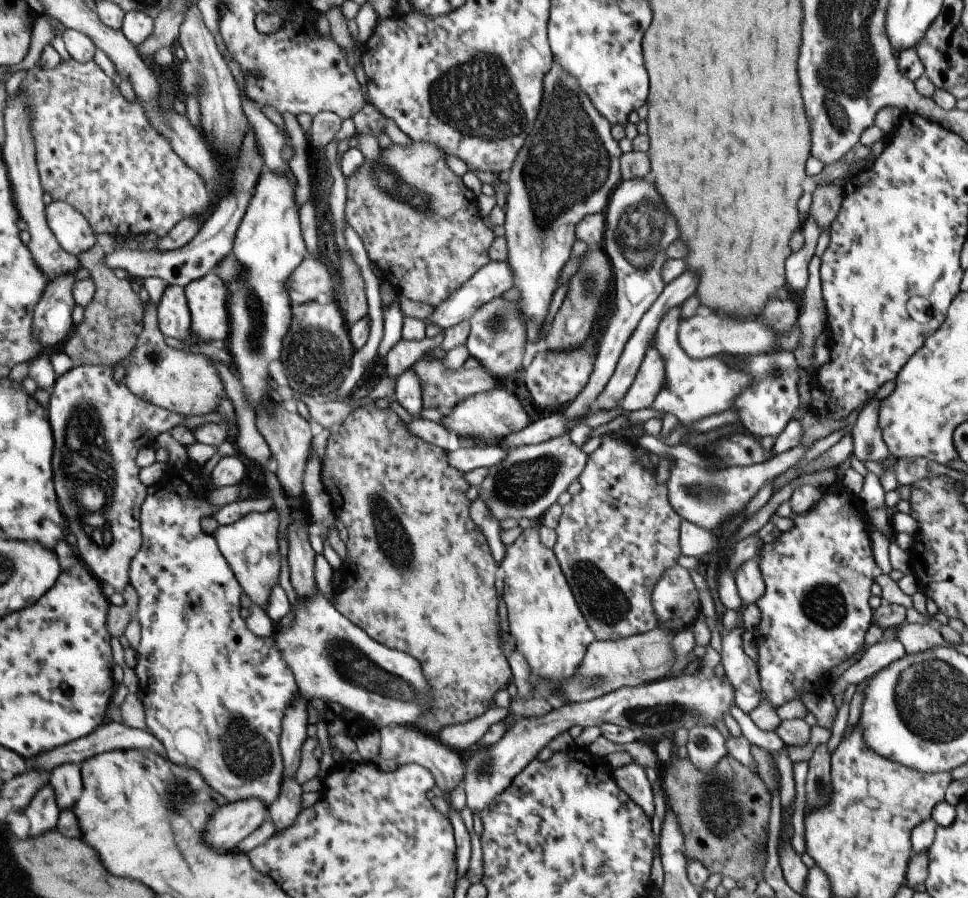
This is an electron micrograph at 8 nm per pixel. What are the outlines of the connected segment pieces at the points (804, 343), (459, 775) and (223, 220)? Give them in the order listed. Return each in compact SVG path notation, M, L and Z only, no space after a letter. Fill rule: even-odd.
M814 255L807 262L808 280L805 289L798 297L797 327L801 330L801 338L792 354L794 360L804 371L809 366L809 360L813 360L811 348L813 348L817 336L823 332L826 322L826 311L820 290L819 268L820 258Z
M391 725L385 726L378 730L379 732L379 749L378 755L383 760L393 760L395 764L403 765L414 763L422 768L429 770L433 774L435 785L443 796L446 797L455 786L462 784L463 780L463 759L461 754L439 744L435 736L423 734L419 732L413 725Z
M248 128L242 139L242 146L237 162L235 162L235 168L231 172L231 186L229 186L227 196L223 196L217 202L217 205L211 209L205 220L202 221L202 226L197 230L197 234L187 244L183 244L177 250L167 252L115 247L109 254L103 256L103 264L111 271L115 268L125 270L128 279L141 281L148 277L158 277L165 280L165 283L169 286L179 285L181 287L185 287L185 284L197 278L202 278L209 272L214 272L221 259L231 253L231 244L233 244L239 220L245 214L245 208L248 206L252 191L264 169L263 167L263 158L259 146L257 146L257 140L253 136L253 130Z

